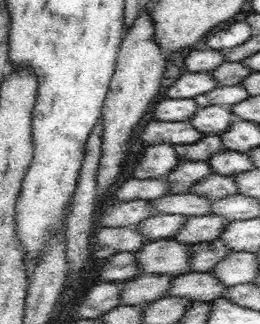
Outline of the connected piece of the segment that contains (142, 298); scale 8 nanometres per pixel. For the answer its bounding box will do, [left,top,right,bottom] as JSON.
[120,273,172,306]

